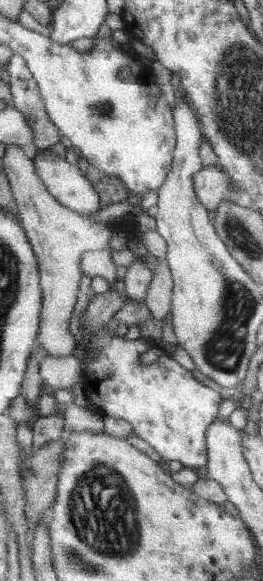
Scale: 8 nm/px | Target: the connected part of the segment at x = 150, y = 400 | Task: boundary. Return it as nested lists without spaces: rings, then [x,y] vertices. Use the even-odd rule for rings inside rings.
[[[87,310],[80,317],[80,329],[84,335],[77,338],[86,392],[89,402],[94,404],[104,417],[125,418],[135,428],[135,434],[147,441],[166,462],[180,461],[184,466],[201,468],[208,466],[209,457],[209,428],[217,422],[221,406],[225,398],[220,392],[202,384],[192,371],[182,367],[170,354],[162,354],[159,360],[151,365],[142,363],[142,356],[150,350],[152,343],[146,339],[128,340],[120,338],[116,331],[110,333],[107,326],[95,328],[87,320]],[[92,351],[99,352],[98,358],[92,358]]]

